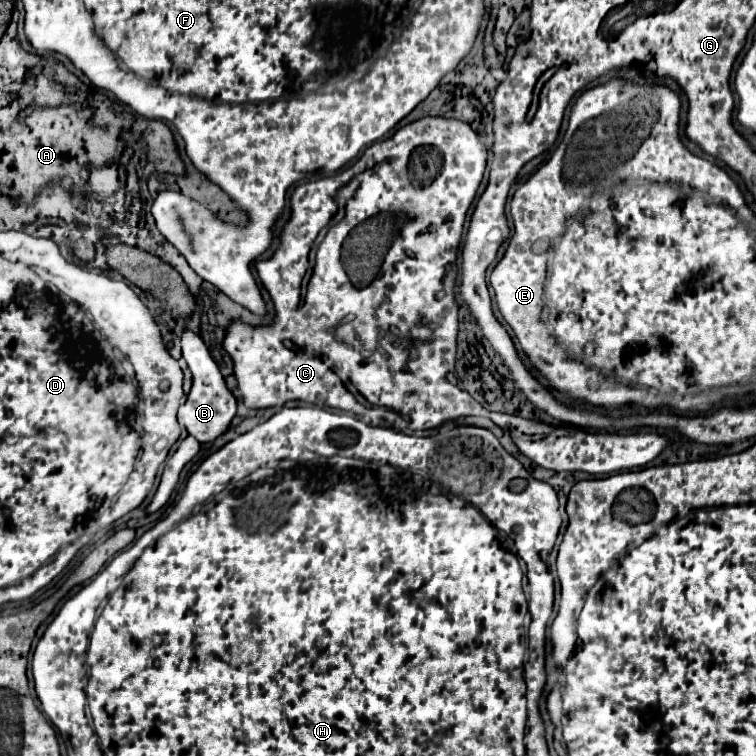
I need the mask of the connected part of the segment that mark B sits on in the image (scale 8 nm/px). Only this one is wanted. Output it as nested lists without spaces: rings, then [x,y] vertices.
[[[190,330],[184,332],[182,354],[184,354],[184,360],[186,360],[188,368],[194,374],[194,382],[192,382],[192,390],[186,396],[186,402],[184,402],[184,405],[180,405],[178,409],[178,422],[182,430],[186,429],[188,434],[194,436],[198,442],[216,440],[218,436],[222,436],[230,428],[230,422],[232,422],[232,418],[236,416],[236,410],[238,410],[238,402],[234,398],[234,394],[228,390],[218,364],[210,356],[210,350],[202,342],[200,336],[196,336]]]

